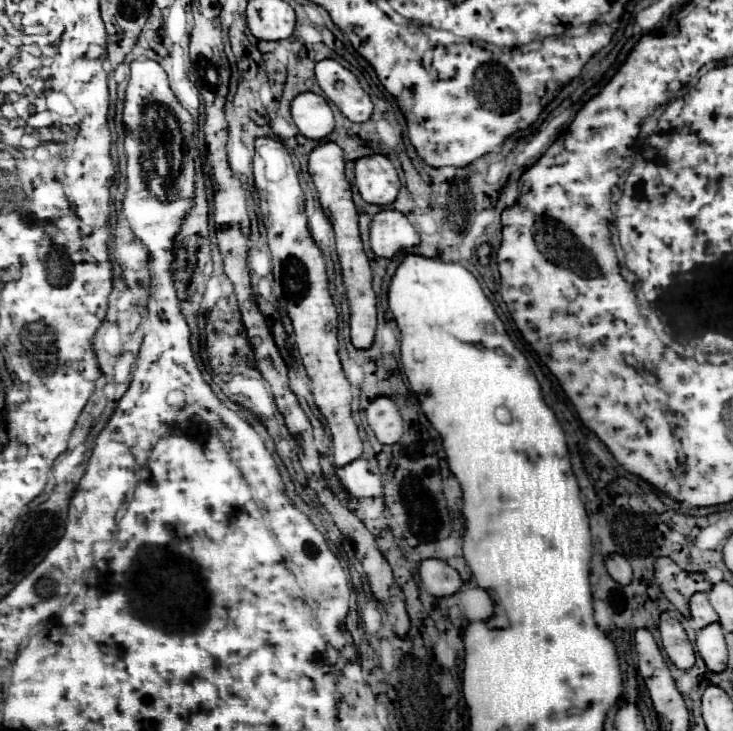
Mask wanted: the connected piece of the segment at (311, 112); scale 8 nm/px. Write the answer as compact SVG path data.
M303 92L293 98L291 116L299 132L311 140L321 140L327 134L331 134L331 130L335 128L335 120L329 104L325 102L325 98L313 92Z

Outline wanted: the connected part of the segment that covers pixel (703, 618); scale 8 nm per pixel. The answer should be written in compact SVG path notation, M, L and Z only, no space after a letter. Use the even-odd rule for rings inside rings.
M697 592L695 596L691 596L689 606L691 606L691 618L699 630L717 622L717 612L711 608L705 592Z

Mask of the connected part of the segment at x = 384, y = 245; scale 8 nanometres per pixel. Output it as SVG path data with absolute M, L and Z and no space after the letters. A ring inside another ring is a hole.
M381 210L373 216L369 242L371 250L377 256L391 258L401 248L413 248L415 244L419 244L419 234L401 212Z

